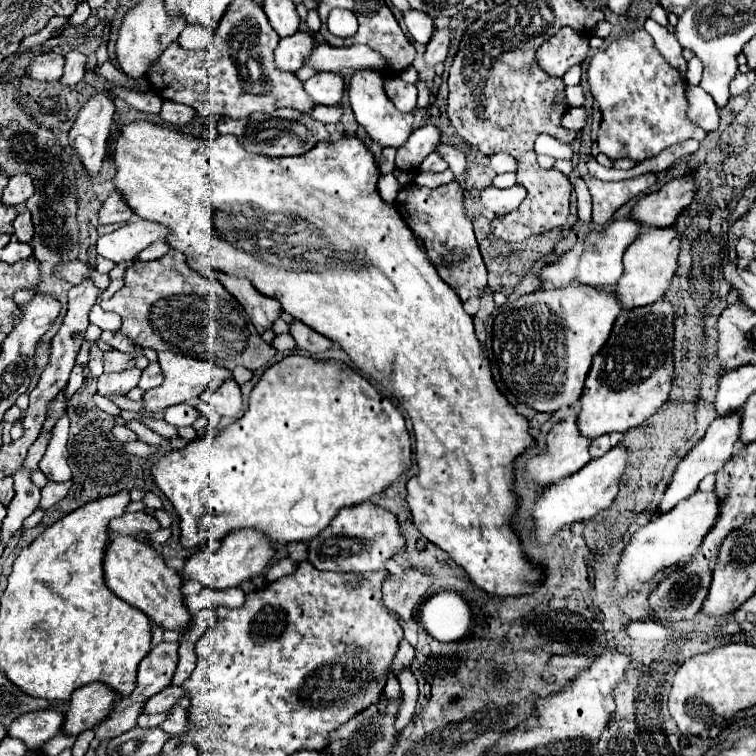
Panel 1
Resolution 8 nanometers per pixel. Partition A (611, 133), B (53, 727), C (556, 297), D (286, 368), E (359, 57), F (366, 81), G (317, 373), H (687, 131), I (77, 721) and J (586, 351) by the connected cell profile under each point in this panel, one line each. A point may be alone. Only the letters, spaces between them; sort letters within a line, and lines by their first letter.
A H
B
C J
D G
E
F
I

